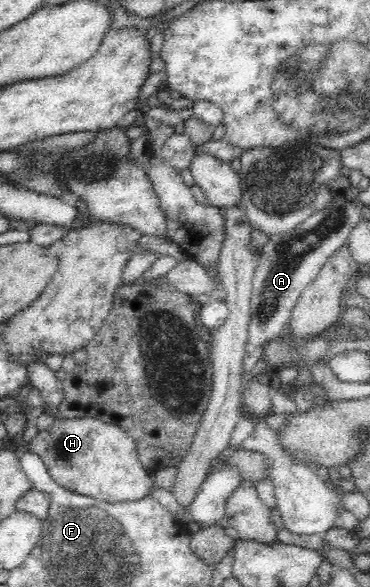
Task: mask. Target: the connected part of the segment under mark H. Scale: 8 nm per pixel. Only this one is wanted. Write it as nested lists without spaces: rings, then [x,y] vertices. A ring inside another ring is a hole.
[[[56,417],[51,427],[41,430],[24,448],[39,455],[53,481],[61,487],[81,495],[87,495],[103,502],[118,503],[138,501],[153,497],[154,478],[143,468],[134,439],[117,425],[108,424],[95,417]]]

